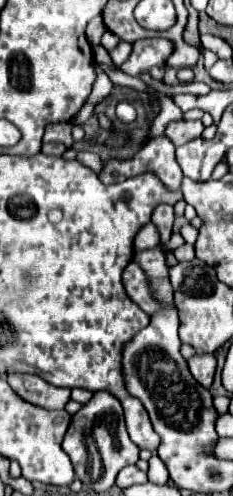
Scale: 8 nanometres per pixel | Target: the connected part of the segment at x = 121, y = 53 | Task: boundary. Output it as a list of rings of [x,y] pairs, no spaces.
[[[121,41],[113,51],[109,51],[109,55],[111,55],[111,59],[113,59],[113,63],[117,65],[117,67],[121,67],[127,59],[129,59],[129,55],[131,55],[131,49],[133,49],[133,45],[131,43],[125,43],[125,41]]]

